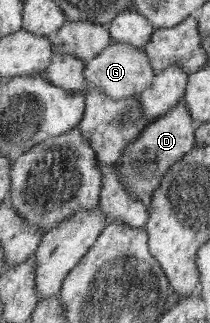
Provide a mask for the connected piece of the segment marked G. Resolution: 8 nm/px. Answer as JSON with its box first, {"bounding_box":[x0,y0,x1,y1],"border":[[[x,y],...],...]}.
{"bounding_box":[85,43,157,99],"border":[[[111,43],[96,58],[86,63],[85,75],[89,87],[97,86],[112,99],[123,99],[130,96],[138,97],[139,94],[145,92],[154,81],[157,72],[150,63],[150,57],[148,57],[145,47]]]}

